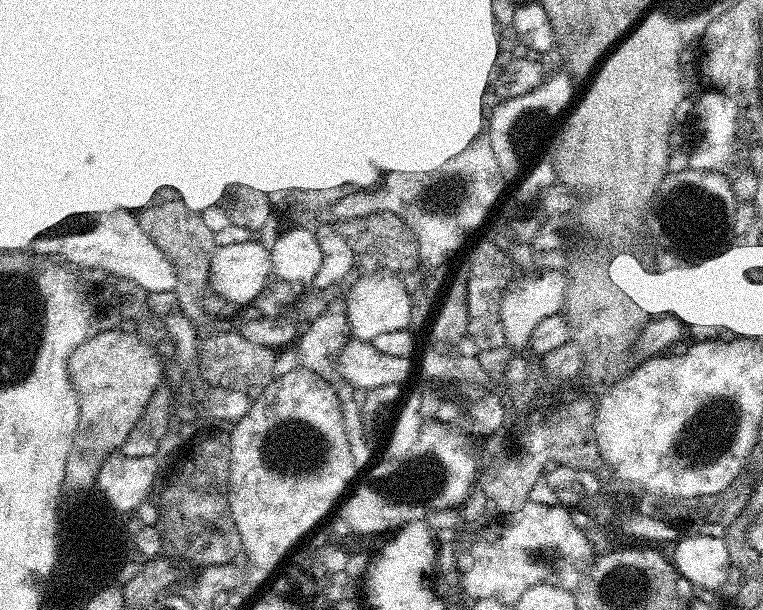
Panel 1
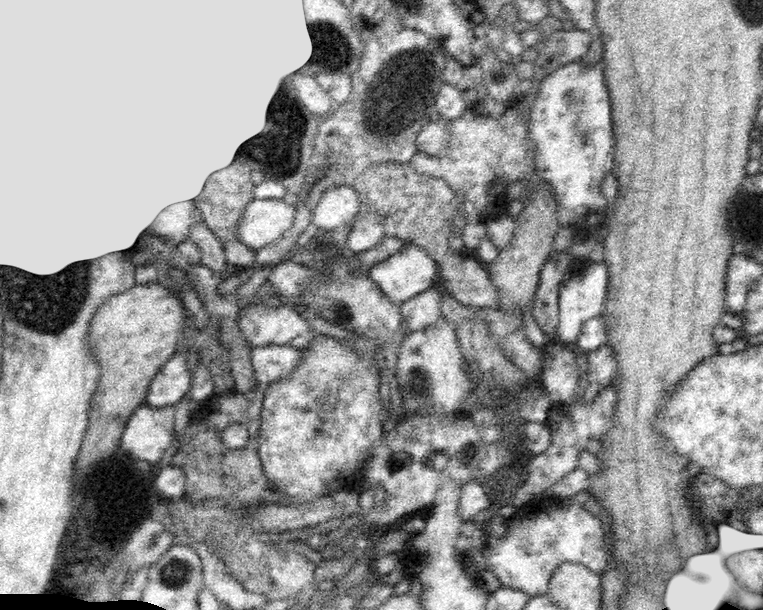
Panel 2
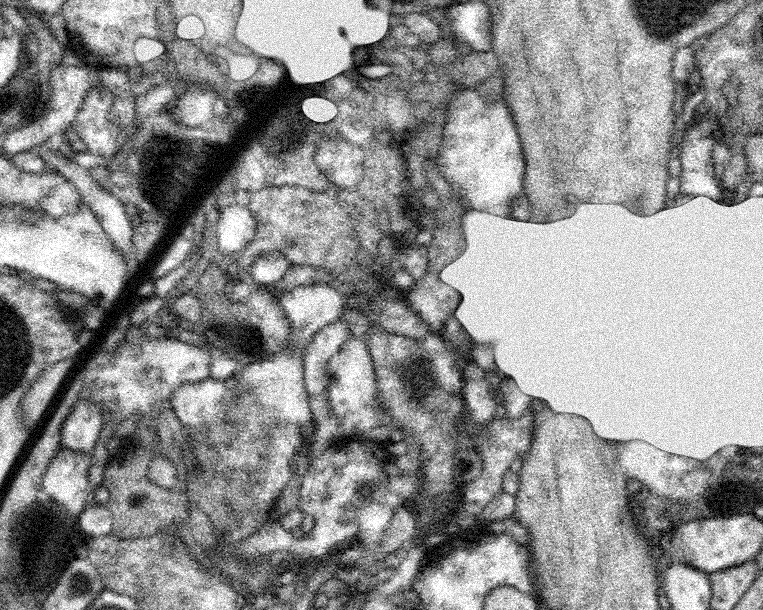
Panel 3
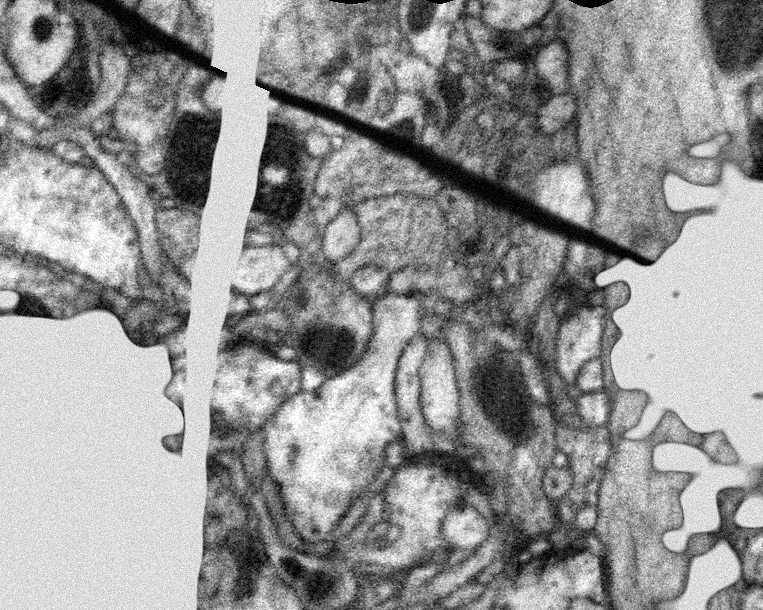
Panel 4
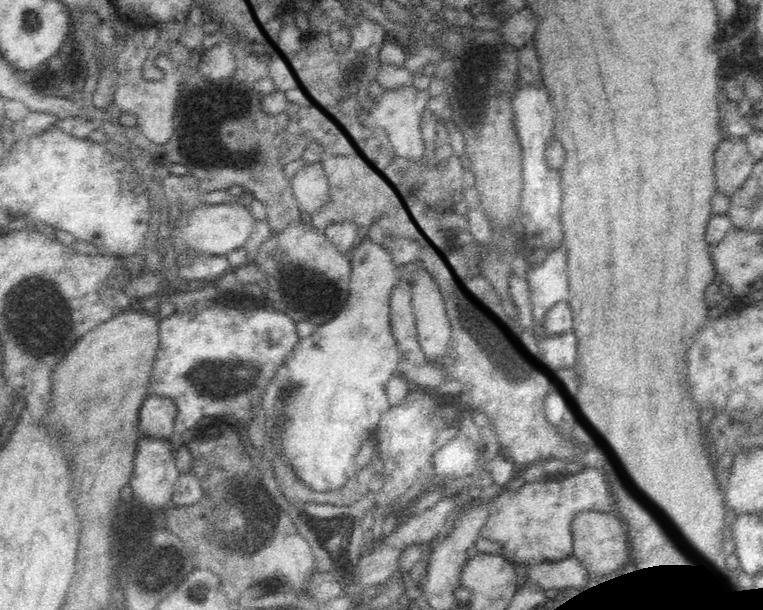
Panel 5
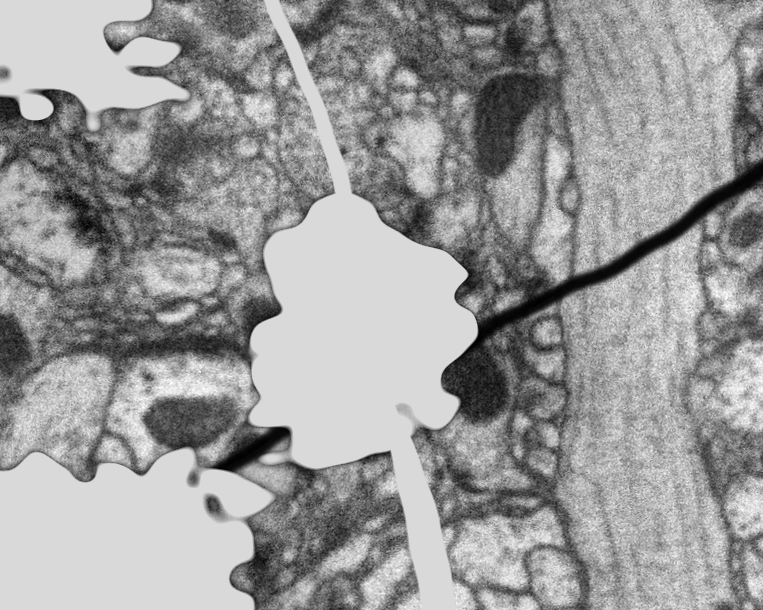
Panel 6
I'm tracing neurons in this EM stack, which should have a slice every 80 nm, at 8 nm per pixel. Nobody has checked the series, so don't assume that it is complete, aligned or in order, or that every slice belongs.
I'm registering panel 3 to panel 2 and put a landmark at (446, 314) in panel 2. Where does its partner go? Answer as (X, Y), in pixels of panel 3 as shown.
(362, 343)

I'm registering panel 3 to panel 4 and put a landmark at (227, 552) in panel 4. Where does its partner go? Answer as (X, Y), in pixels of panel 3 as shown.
(153, 536)

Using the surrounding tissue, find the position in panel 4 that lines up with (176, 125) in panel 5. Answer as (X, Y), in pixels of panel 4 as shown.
(172, 156)

